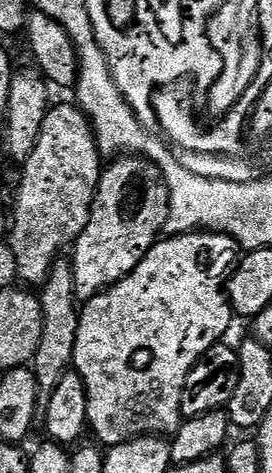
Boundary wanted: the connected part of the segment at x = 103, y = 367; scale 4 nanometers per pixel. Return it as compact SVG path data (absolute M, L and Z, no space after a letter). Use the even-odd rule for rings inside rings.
M188 232L185 234L172 233L171 238L164 237L156 241L154 248L148 252L124 278L112 286L110 290L103 290L97 296L86 299L79 316L79 327L77 328L77 348L75 349L75 360L73 363L74 373L85 380L87 389L87 424L90 433L95 433L100 438L98 441L104 447L120 446L134 438L146 438L148 436L171 436L183 425L185 419L182 414L182 390L185 388L186 377L190 370L198 364L199 358L209 352L214 345L222 343L225 336L223 333L231 326L233 311L231 301L227 299L227 279L231 277L231 271L235 269L240 257L241 247L229 234L222 232Z

